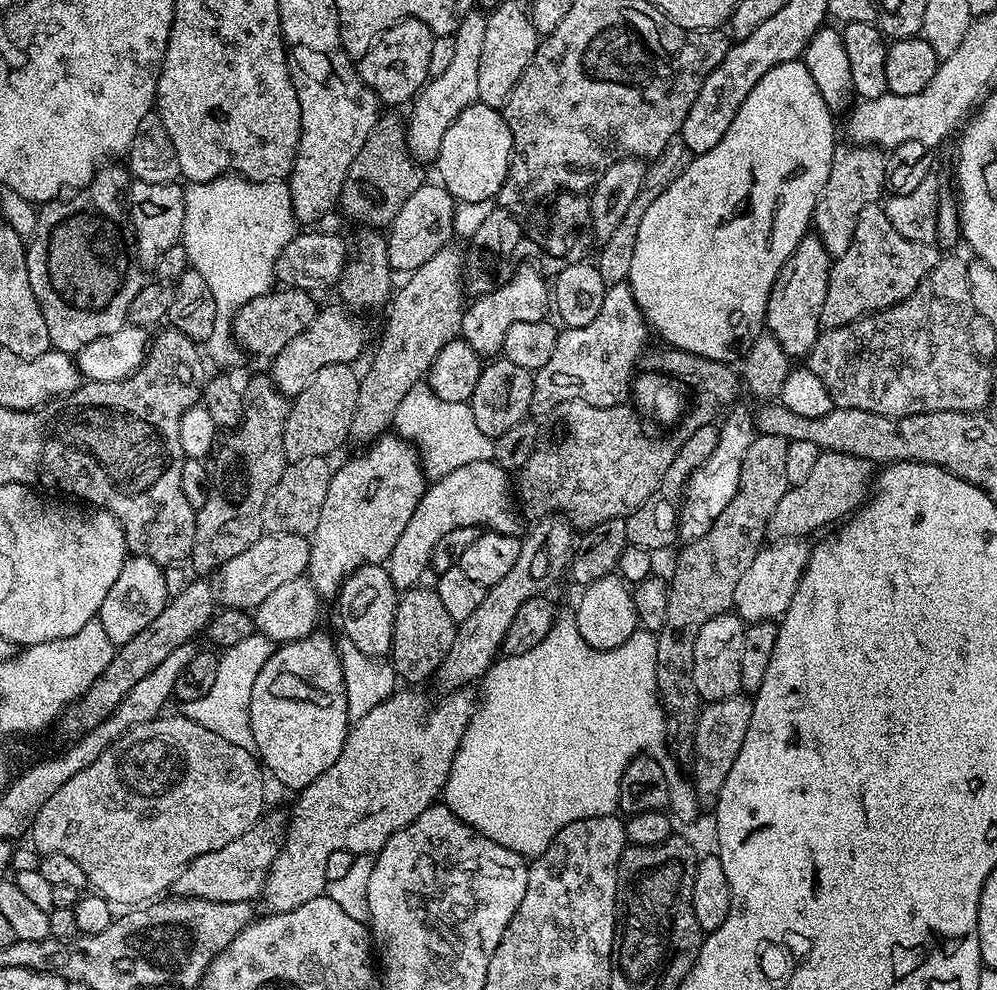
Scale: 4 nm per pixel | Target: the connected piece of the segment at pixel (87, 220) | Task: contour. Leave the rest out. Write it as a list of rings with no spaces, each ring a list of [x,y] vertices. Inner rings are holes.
[[[108,162],[96,169],[92,175],[92,181],[85,188],[73,191],[67,198],[57,198],[48,201],[47,204],[39,205],[36,213],[36,228],[32,236],[27,241],[26,266],[30,274],[30,290],[34,290],[34,298],[42,310],[42,318],[46,318],[46,330],[50,330],[50,342],[52,348],[58,352],[77,354],[84,346],[94,342],[98,338],[106,338],[106,334],[114,334],[114,330],[122,330],[128,323],[128,311],[130,302],[134,302],[134,294],[146,283],[145,269],[141,268],[140,260],[136,257],[136,236],[132,232],[132,221],[128,219],[128,186],[130,183],[130,173],[127,167],[120,168],[116,162]]]

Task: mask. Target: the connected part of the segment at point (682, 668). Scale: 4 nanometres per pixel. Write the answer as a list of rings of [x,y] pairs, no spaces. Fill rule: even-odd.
[[[753,435],[750,448],[746,450],[742,458],[740,481],[734,494],[730,498],[730,504],[718,514],[718,518],[710,528],[697,540],[687,541],[683,545],[680,557],[676,560],[676,569],[670,575],[668,586],[668,601],[666,602],[666,622],[662,622],[660,631],[655,633],[656,638],[656,694],[660,698],[660,704],[664,708],[665,717],[673,725],[676,724],[685,730],[695,725],[697,716],[700,715],[702,701],[698,690],[694,686],[694,641],[698,638],[698,630],[710,622],[718,614],[729,611],[734,602],[734,590],[750,567],[750,562],[760,549],[765,547],[768,533],[768,519],[774,514],[774,506],[782,502],[782,494],[789,490],[789,482],[786,478],[786,450],[789,441],[777,436]]]

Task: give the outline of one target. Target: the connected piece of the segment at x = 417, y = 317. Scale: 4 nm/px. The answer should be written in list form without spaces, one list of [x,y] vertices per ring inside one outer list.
[[[446,246],[430,258],[430,262],[422,262],[407,277],[404,285],[395,289],[394,295],[387,305],[388,317],[384,320],[384,333],[380,336],[380,345],[368,364],[368,369],[360,376],[358,386],[358,406],[354,406],[354,422],[350,422],[351,439],[371,442],[379,440],[395,425],[398,406],[402,398],[410,394],[412,388],[417,387],[427,377],[428,367],[438,356],[438,350],[446,346],[446,342],[460,336],[460,323],[464,317],[466,307],[466,292],[462,281],[466,276],[466,256],[463,251]]]

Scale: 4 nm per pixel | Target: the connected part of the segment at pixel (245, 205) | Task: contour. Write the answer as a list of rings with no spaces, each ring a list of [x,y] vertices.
[[[229,174],[220,176],[215,182],[202,182],[196,187],[184,188],[184,234],[182,243],[188,263],[206,278],[210,294],[214,294],[216,321],[214,334],[206,342],[206,352],[216,364],[232,364],[242,356],[234,336],[236,312],[259,296],[265,296],[274,284],[278,254],[298,234],[298,221],[292,203],[290,190],[284,180],[246,180],[243,176]]]

